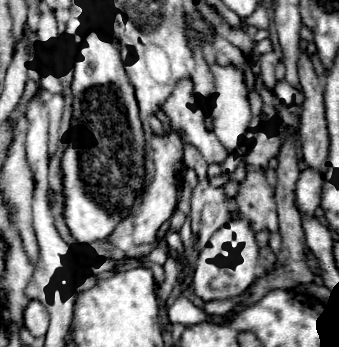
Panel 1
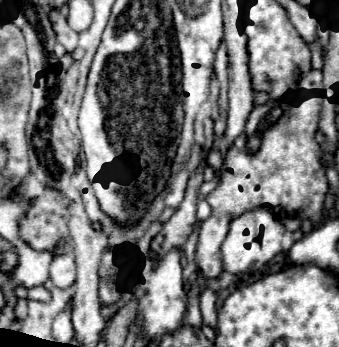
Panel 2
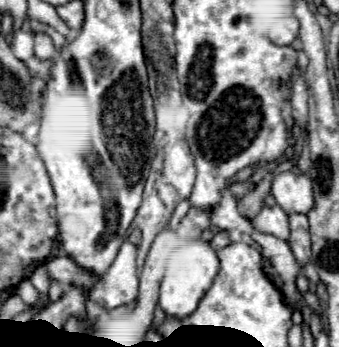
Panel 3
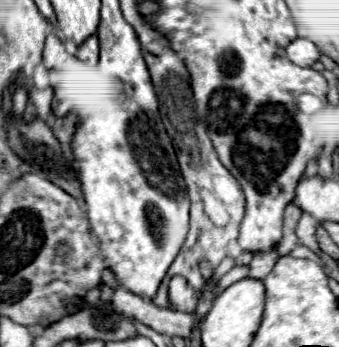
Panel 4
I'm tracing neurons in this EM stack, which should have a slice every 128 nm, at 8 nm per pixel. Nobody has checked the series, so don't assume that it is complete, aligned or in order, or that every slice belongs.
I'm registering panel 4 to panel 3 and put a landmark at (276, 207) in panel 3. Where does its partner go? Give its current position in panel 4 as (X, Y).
(325, 224)

